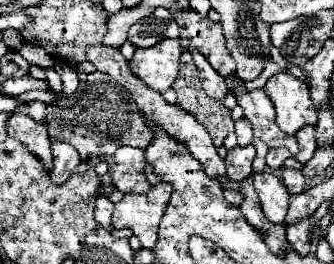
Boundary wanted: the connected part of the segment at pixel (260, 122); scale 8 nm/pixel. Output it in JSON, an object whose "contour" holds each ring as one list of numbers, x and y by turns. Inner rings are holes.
{"contour":[[235,75,233,93,237,97,239,107,245,111,245,117,251,121,255,137,261,139,267,147,287,147,291,155,297,151,295,137,283,133,275,125,275,105,271,105,271,99,263,89,245,89,245,81]]}

